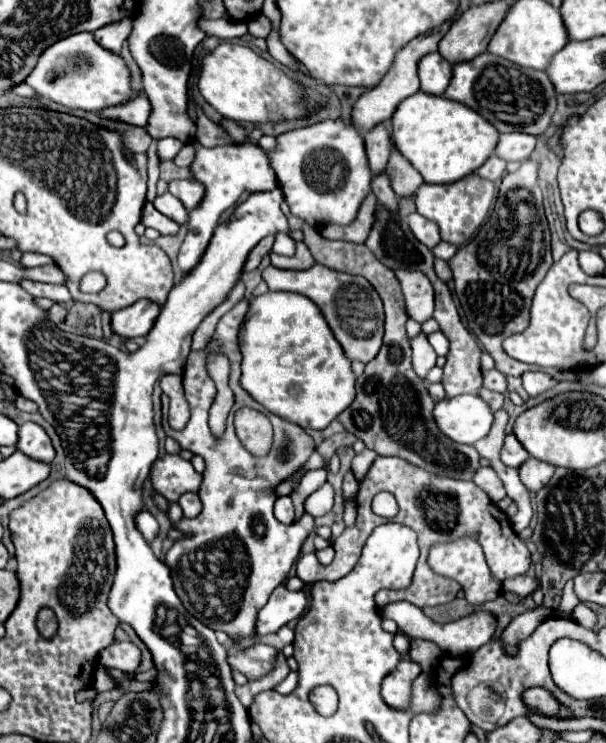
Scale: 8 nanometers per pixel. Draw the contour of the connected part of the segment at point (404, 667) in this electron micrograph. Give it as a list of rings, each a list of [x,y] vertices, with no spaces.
[[[401,656],[403,660],[397,664],[397,668],[385,676],[381,684],[381,696],[385,704],[393,710],[407,710],[411,704],[411,684],[421,674],[421,668]]]

